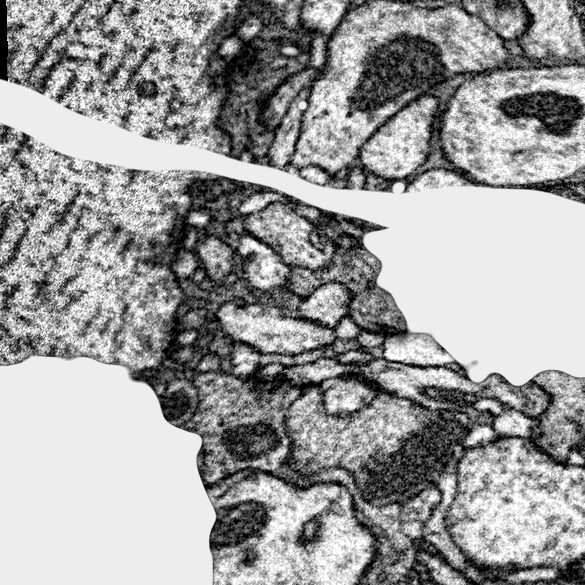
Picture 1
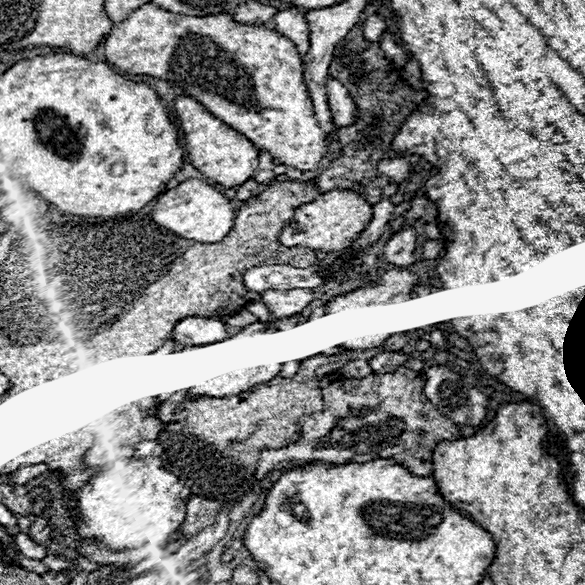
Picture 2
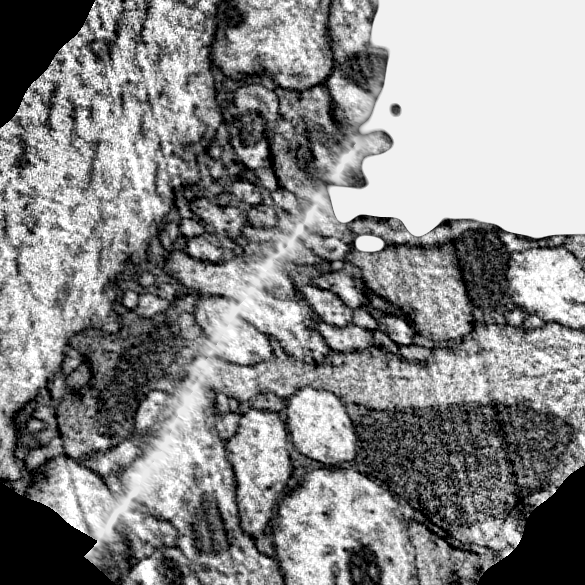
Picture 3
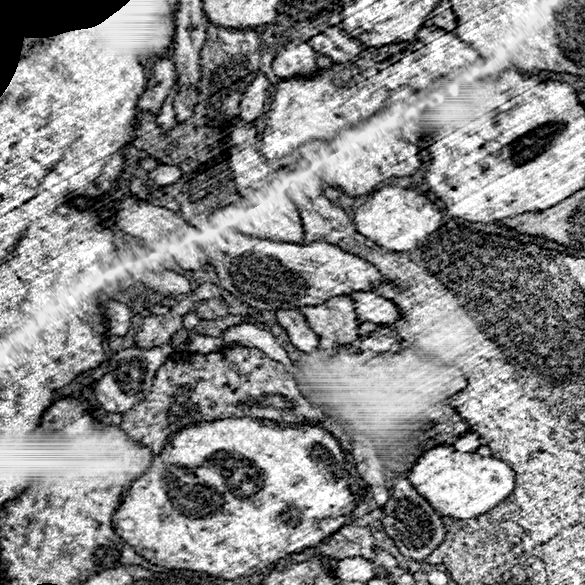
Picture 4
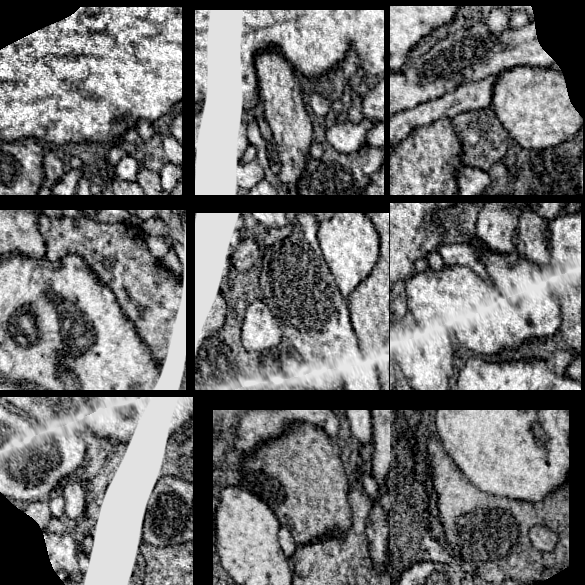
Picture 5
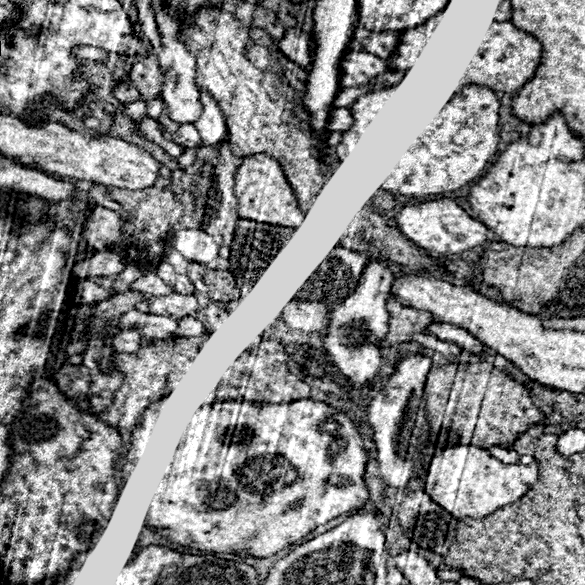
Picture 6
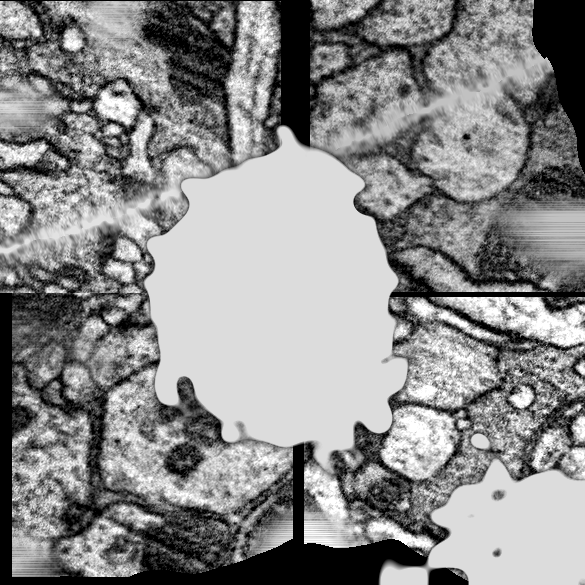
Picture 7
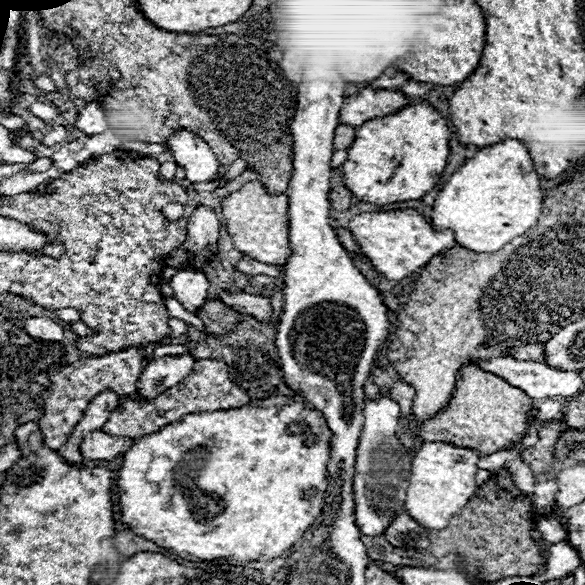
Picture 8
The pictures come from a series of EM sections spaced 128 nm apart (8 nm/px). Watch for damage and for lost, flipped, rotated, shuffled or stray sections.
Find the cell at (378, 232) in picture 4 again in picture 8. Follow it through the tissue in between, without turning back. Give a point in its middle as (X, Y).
(397, 243)

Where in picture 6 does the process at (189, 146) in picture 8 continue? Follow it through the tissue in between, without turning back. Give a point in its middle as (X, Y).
(179, 91)

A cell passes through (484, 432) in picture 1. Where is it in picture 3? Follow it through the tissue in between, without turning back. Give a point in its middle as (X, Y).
(516, 318)

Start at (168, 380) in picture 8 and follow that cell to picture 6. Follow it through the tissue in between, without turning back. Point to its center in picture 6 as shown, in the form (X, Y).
(189, 327)

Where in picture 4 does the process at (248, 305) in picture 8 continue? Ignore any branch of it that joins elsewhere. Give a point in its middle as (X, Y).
(293, 322)

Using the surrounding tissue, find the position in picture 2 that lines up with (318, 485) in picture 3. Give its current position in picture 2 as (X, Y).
(157, 171)

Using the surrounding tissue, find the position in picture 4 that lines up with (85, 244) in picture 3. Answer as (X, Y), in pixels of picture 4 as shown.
(85, 180)

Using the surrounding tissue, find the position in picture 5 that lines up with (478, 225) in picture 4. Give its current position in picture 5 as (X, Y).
(442, 436)

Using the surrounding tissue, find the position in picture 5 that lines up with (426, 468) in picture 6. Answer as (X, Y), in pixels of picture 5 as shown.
(235, 493)

